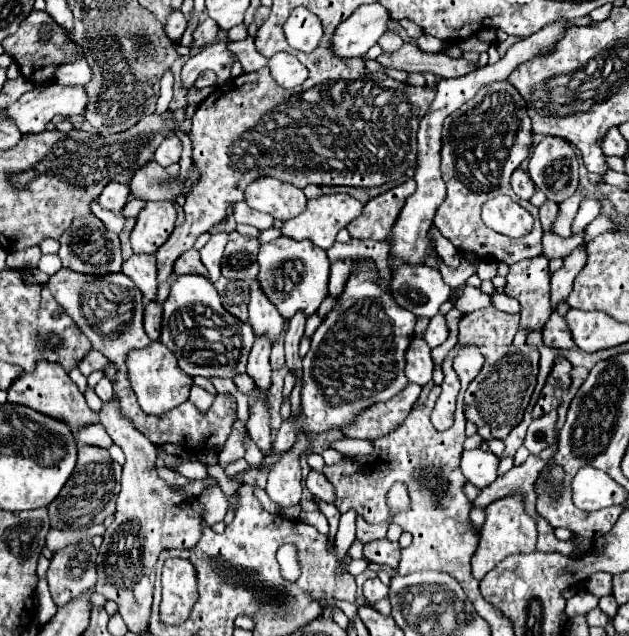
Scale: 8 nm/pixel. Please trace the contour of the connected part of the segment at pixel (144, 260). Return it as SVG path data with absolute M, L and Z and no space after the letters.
M134 253L130 259L122 263L122 273L126 273L136 287L144 293L146 299L156 297L156 257L146 253Z

